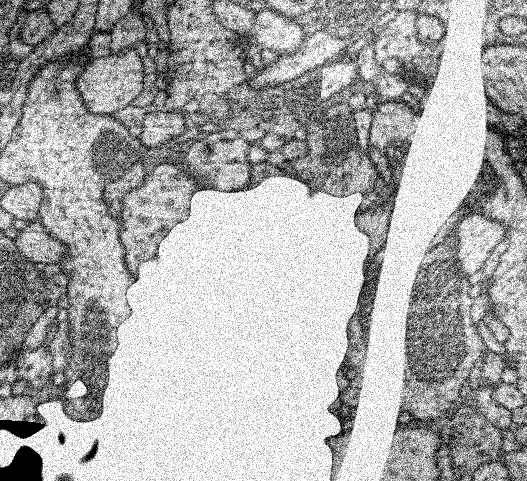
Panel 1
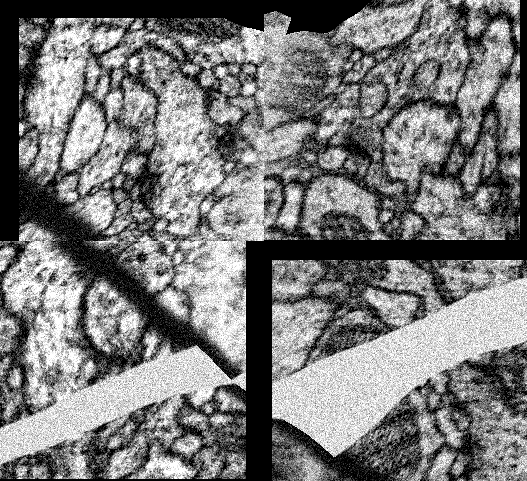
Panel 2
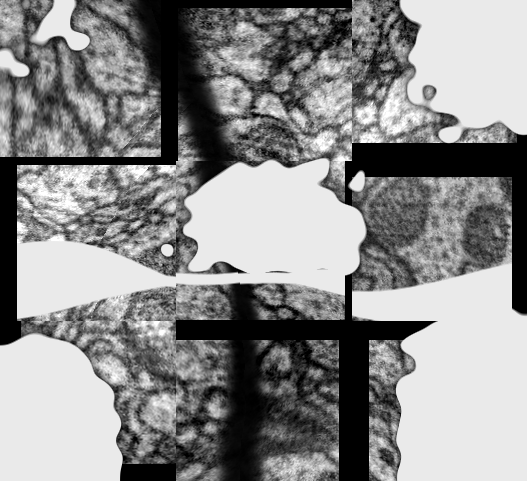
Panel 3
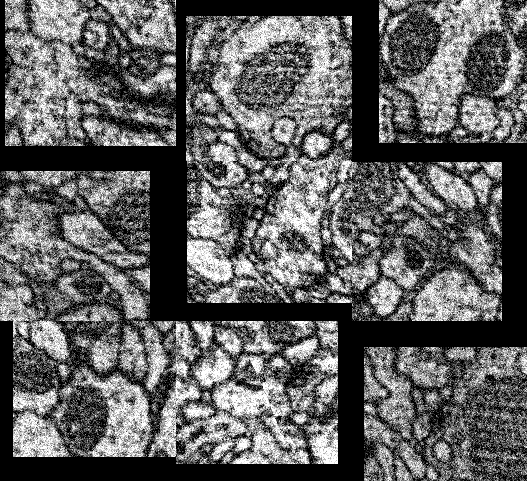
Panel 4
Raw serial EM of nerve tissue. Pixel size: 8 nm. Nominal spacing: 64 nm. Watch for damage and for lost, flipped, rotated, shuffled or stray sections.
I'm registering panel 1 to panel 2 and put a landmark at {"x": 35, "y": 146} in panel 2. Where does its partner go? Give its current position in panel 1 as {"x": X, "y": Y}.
{"x": 75, "y": 0}

